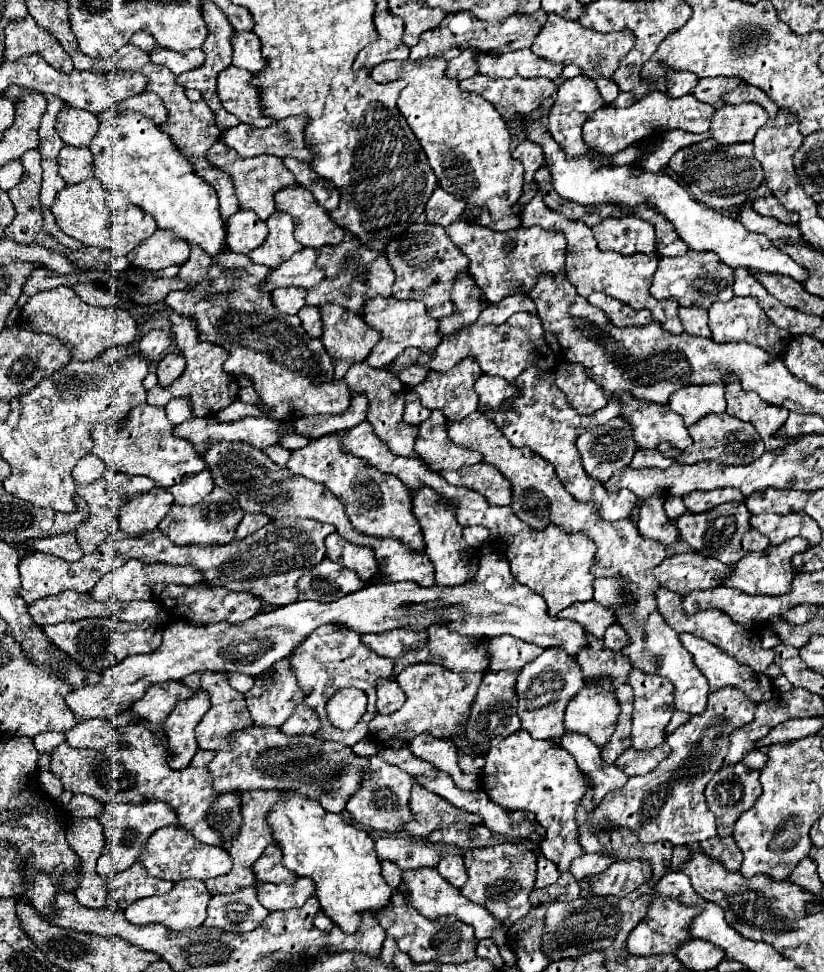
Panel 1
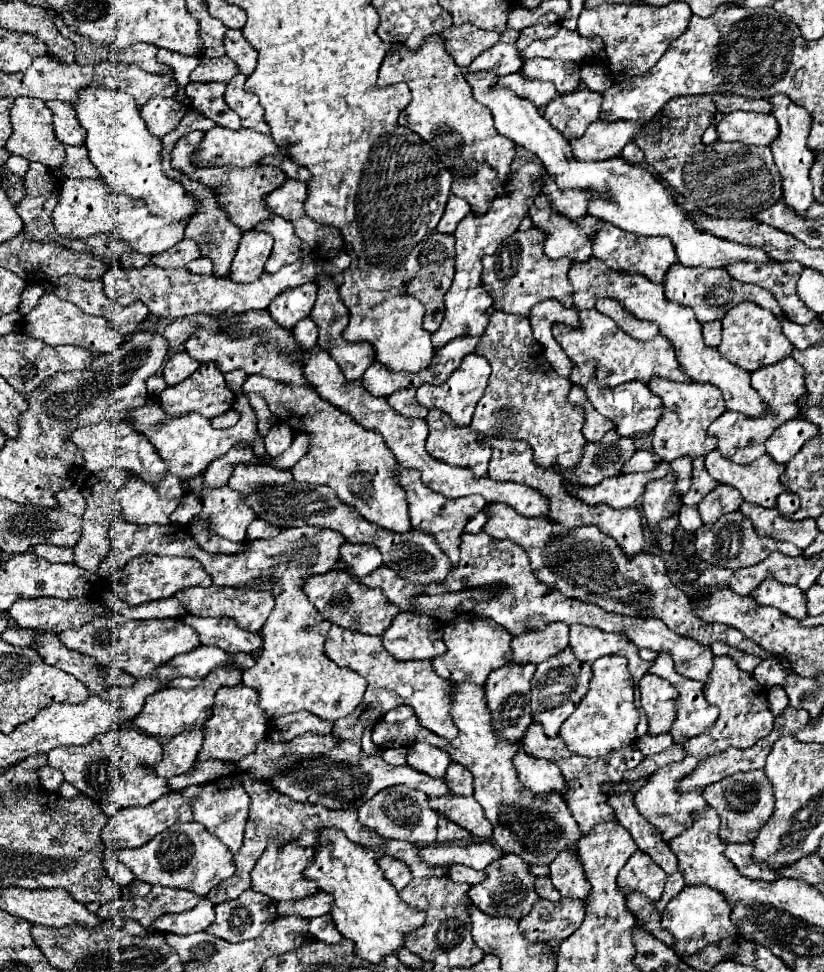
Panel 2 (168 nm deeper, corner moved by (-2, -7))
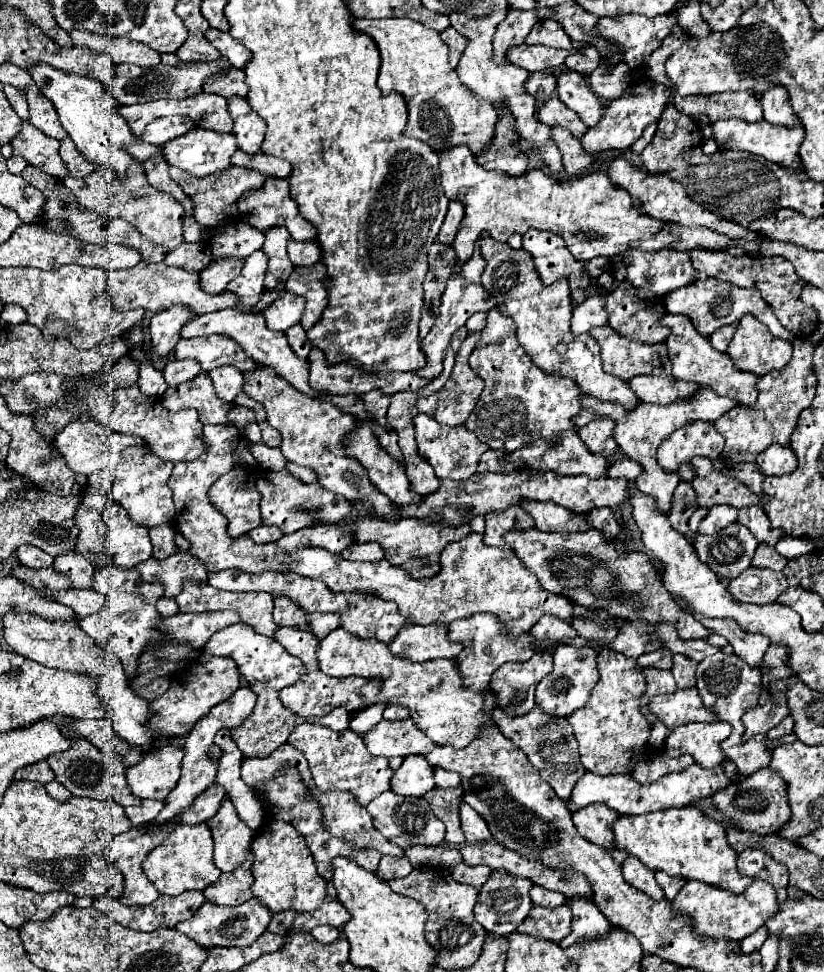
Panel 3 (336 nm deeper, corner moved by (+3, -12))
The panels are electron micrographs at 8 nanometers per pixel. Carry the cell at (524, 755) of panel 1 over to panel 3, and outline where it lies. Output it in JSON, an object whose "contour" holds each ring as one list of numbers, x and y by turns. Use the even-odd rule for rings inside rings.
{"contour":[[569,899,567,905,573,911,573,923,571,935,567,935,559,943,563,949,571,947,575,941,605,937,607,929,611,929,611,923,605,919,603,913,599,913,599,907,591,899]]}

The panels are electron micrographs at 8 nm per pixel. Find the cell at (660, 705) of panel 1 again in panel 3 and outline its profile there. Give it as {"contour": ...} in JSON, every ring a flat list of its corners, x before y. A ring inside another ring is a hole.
{"contour":[[697,687,691,689,679,689,671,695,657,695,651,699,649,709,661,719,667,729,675,729,679,725,703,721,703,723,715,723,719,721,715,713,711,713,705,705,703,699,699,697]]}

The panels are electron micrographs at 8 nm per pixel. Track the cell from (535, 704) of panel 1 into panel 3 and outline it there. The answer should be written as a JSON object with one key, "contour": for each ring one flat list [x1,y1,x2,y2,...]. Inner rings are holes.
{"contour":[[561,645,559,649,553,651,553,671,543,677,537,685,535,691,535,701,537,705,549,713,549,715,557,715,557,717,569,717,575,709,583,707,591,695,591,689,595,687,595,683,599,681,599,669,597,669,597,651,591,647,585,649,577,649,571,645]]}

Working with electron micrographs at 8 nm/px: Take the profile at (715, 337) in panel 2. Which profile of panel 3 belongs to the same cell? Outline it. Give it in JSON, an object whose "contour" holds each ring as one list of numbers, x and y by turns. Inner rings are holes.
{"contour":[[733,323,733,325,725,325,725,327,717,329,717,331,709,337,711,343,713,343,713,347,715,347,717,351,727,351,727,345,729,345,731,337,735,335,735,329,737,329,737,323]]}

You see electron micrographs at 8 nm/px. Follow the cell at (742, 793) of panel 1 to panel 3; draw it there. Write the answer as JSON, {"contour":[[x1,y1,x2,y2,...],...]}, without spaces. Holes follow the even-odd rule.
{"contour":[[759,769,749,777,741,777,739,783,717,791,713,801,723,815,729,815,735,821,739,829,755,831,759,835,775,833,791,819,791,809,787,805,787,781,769,769]]}

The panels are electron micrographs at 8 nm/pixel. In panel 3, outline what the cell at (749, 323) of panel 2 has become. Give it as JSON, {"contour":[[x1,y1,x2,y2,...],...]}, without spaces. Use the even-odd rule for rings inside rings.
{"contour":[[745,315,739,321,739,329,727,353,737,369,761,377,773,369,783,369,791,359,793,347,791,343,773,337,757,317]]}

